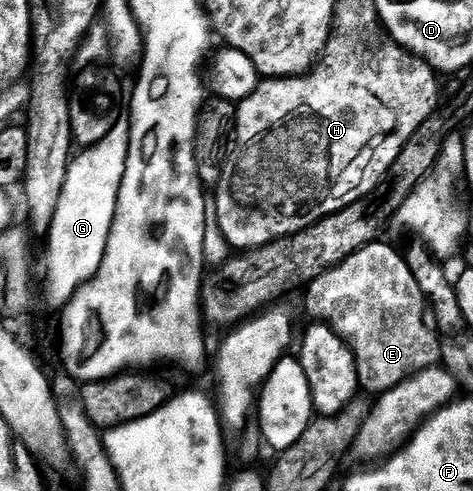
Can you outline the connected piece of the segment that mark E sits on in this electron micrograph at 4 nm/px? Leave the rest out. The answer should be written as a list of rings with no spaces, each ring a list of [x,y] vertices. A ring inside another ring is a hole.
[[[374,242],[357,249],[305,288],[307,312],[312,316],[310,319],[329,325],[347,343],[355,355],[360,389],[367,394],[387,392],[402,380],[408,380],[426,368],[436,367],[441,360],[441,340],[435,337],[436,329],[429,323],[425,295],[415,277],[414,267],[405,259],[403,252],[401,254],[397,249],[381,243]]]

